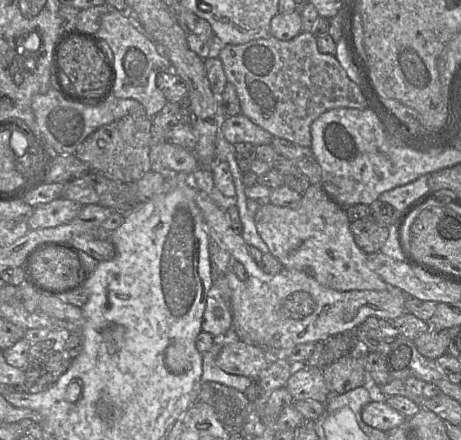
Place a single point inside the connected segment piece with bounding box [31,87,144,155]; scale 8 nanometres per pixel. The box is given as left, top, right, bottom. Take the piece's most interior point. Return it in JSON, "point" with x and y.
{"point":[64,124]}

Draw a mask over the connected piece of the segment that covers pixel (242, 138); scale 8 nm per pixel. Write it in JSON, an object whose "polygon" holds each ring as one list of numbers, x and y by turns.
{"polygon":[[244,114,227,117,221,126,225,139,231,144,248,142,254,146,270,145,274,136,252,122]]}

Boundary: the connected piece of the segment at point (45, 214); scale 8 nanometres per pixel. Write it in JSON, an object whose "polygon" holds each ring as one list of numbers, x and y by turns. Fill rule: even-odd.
{"polygon":[[64,197,40,204,28,220,30,230,56,227,74,220,83,205]]}

